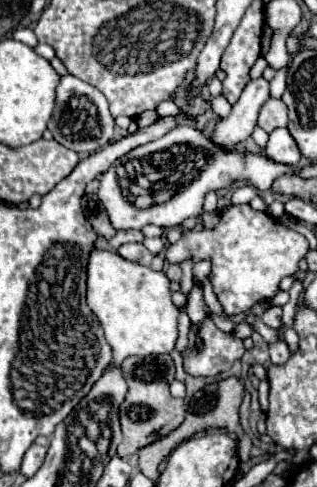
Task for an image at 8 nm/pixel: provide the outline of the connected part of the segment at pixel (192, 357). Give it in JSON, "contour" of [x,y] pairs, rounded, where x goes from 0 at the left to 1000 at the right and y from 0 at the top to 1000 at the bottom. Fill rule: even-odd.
{"contour":[[[666,655],[634,667],[634,680],[603,669],[596,680],[596,708],[577,725],[584,762],[603,770],[685,770],[697,762],[729,758],[735,741],[760,737],[773,725],[767,700],[732,684],[703,684],[678,671]],[[634,692],[640,708],[628,725],[615,725],[615,696]],[[628,745],[647,749],[628,749]]]}

